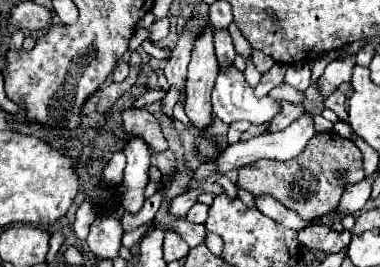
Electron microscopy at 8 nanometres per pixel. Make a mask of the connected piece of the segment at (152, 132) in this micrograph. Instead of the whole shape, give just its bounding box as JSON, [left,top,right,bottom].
[122,107,168,153]

